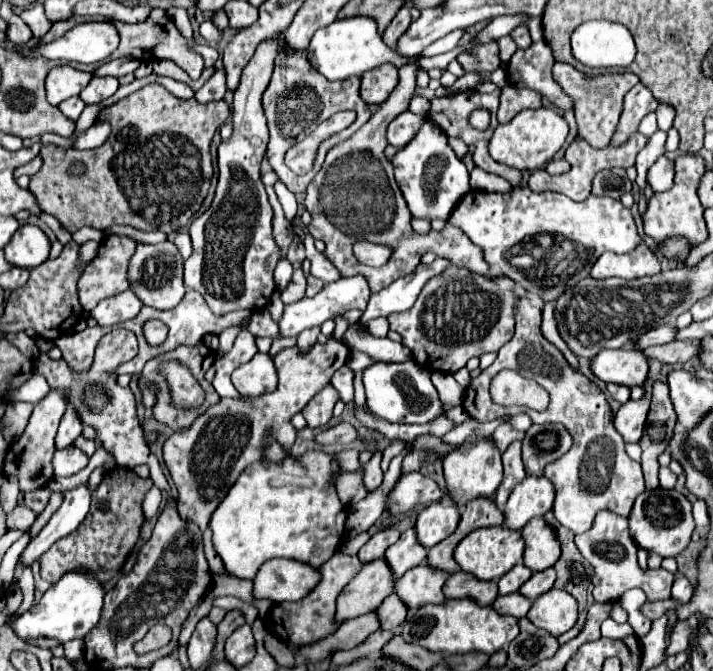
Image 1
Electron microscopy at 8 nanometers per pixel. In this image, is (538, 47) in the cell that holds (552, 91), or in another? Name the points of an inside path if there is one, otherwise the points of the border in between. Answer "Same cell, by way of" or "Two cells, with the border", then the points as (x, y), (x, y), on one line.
Same cell, by way of (547, 69)

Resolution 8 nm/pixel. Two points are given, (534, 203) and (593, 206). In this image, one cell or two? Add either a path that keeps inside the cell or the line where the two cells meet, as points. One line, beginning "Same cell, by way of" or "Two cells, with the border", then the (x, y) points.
Same cell, by way of (563, 216)

